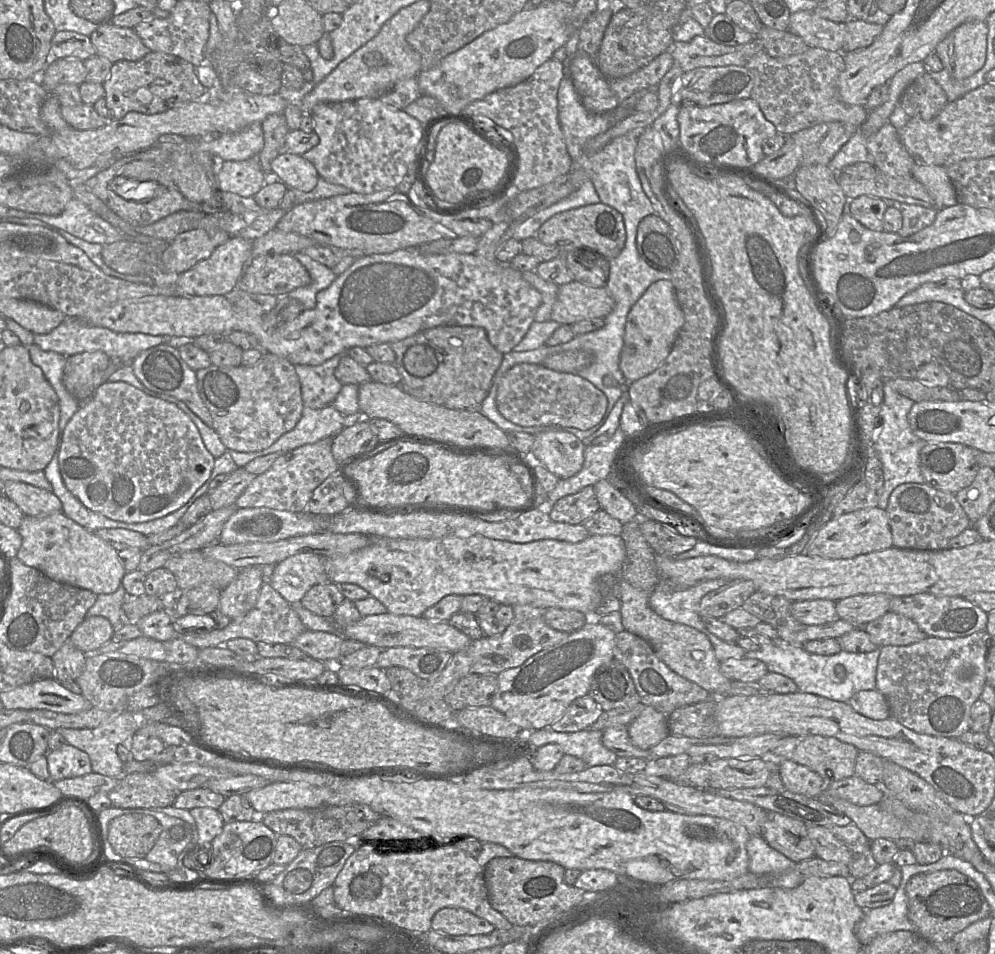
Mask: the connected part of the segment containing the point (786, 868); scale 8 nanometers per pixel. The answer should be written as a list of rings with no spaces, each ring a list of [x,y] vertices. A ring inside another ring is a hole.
[[[751,836],[746,849],[749,871],[757,875],[775,875],[774,886],[794,889],[803,882],[805,877],[796,863],[772,848],[762,836]]]

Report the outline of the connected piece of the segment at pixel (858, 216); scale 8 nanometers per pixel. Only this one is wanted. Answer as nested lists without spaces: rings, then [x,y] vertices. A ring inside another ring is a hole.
[[[862,195],[851,200],[849,213],[863,226],[873,231],[884,231],[884,213],[888,206],[883,199]]]

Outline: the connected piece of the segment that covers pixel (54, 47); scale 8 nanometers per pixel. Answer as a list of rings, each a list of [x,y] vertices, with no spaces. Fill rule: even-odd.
[[[56,31],[51,40],[51,59],[72,58],[82,61],[96,55],[90,38],[74,31]]]

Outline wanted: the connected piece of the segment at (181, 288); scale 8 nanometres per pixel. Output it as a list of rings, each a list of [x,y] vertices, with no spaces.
[[[230,237],[225,243],[217,246],[212,254],[191,269],[176,277],[176,292],[183,296],[224,295],[238,285],[247,263],[251,259],[252,241],[241,237]]]

